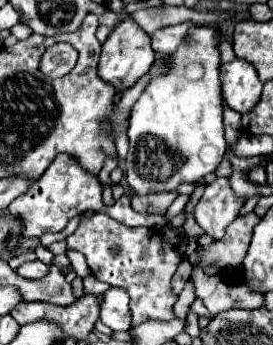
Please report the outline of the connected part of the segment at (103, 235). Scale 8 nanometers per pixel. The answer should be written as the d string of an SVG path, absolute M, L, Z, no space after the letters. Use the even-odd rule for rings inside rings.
M95 213L89 219L83 219L73 235L67 237L67 249L75 249L85 255L91 273L111 285L121 287L129 293L130 311L133 325L141 325L149 320L169 321L175 318L173 306L177 296L171 291L171 277L177 271L177 265L183 257L177 253L177 247L167 243L159 231L147 227L127 227L107 213ZM111 245L119 247L119 253L111 253Z

